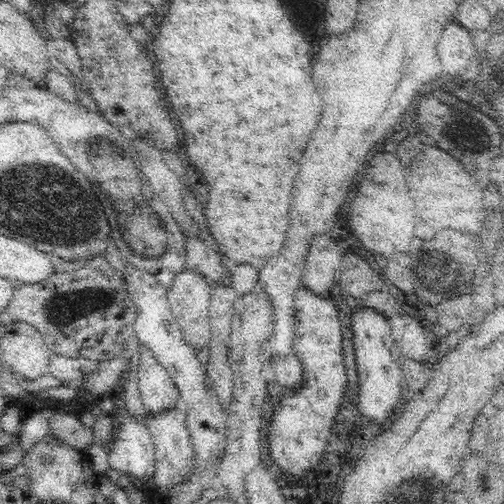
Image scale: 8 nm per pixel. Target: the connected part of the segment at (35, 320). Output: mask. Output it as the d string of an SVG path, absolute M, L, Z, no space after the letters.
M94 258L82 268L76 268L72 272L58 272L52 278L36 284L21 284L20 288L14 290L8 310L4 310L5 319L31 324L44 337L52 354L61 354L66 358L87 358L98 363L130 350L128 338L134 336L135 340L136 305L126 291L123 276L120 278L116 270L110 268L106 258Z

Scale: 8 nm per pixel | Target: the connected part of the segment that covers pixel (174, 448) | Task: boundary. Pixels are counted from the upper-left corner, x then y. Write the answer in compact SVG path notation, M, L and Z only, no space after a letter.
M172 408L157 415L150 415L147 426L155 445L156 471L151 486L156 490L159 501L164 501L177 484L181 486L188 481L188 472L196 464L196 454L190 443L190 432L186 429L185 415L177 409Z

